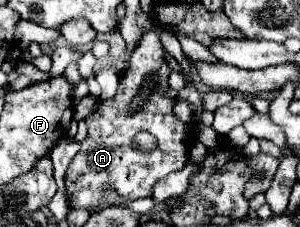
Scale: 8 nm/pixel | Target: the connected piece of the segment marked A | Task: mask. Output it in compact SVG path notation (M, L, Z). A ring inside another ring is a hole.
M154 29L144 31L138 47L132 53L132 67L120 79L118 95L112 101L102 101L98 111L92 113L88 123L88 137L80 143L80 151L72 159L66 173L66 199L74 209L94 209L102 211L106 205L102 197L108 189L118 191L126 201L134 201L140 197L148 197L156 181L166 177L172 171L180 171L188 159L188 143L194 133L192 125L186 125L174 117L174 99L166 97L168 91L168 75L170 67L162 59L164 47ZM148 75L156 75L156 89L148 95L140 109L132 111L132 99L142 91ZM140 131L150 131L158 139L158 147L150 153L136 151L132 147L132 139Z

